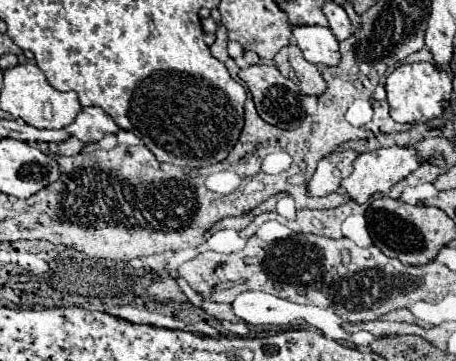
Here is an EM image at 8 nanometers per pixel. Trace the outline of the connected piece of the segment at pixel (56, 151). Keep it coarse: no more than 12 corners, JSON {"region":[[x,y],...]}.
{"region":[[75,137],[63,143],[49,143],[53,155],[77,155],[83,143]]}

